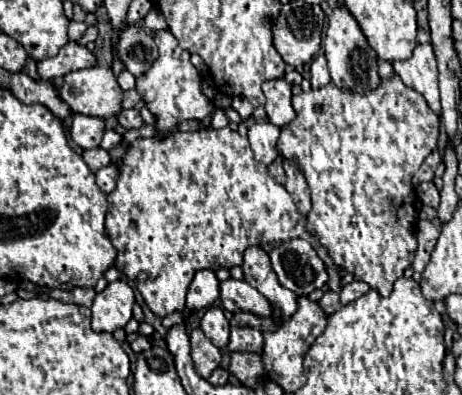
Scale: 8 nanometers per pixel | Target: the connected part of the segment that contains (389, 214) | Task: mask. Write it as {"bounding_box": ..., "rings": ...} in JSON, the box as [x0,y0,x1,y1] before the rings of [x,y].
{"bounding_box":[277,74,439,296],"rings":[[[397,74],[389,80],[381,80],[381,86],[369,94],[349,94],[329,82],[323,88],[293,96],[293,108],[297,118],[281,128],[277,150],[303,172],[309,184],[313,208],[307,216],[307,226],[329,250],[337,266],[343,266],[355,280],[367,282],[381,296],[389,296],[395,280],[411,266],[417,250],[417,204],[411,176],[437,146],[439,116],[433,114],[425,98],[413,88],[407,88]]]}

